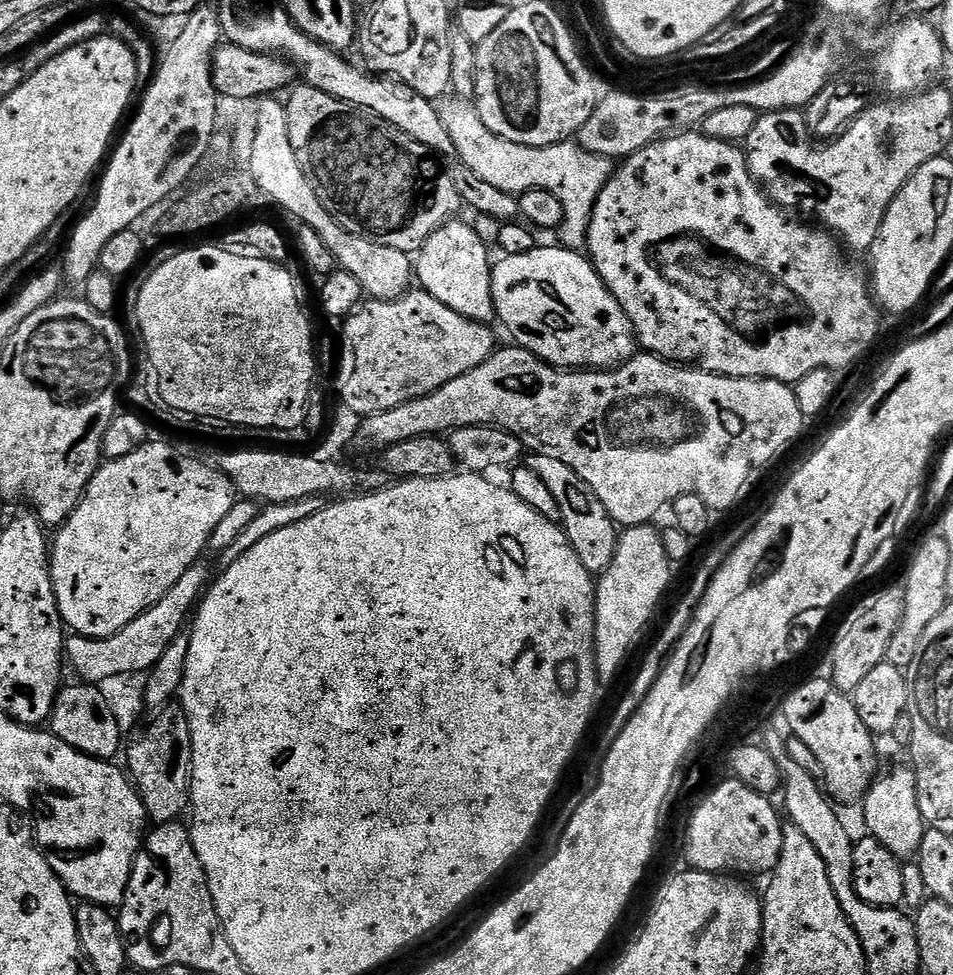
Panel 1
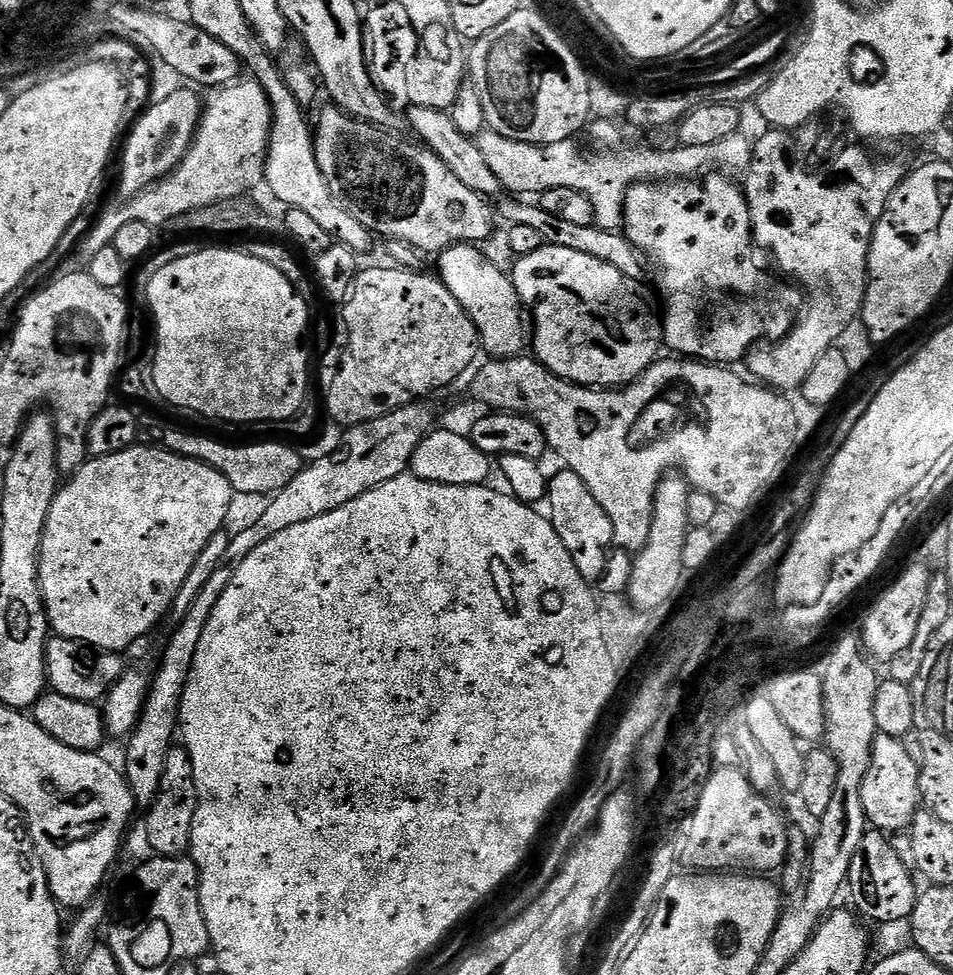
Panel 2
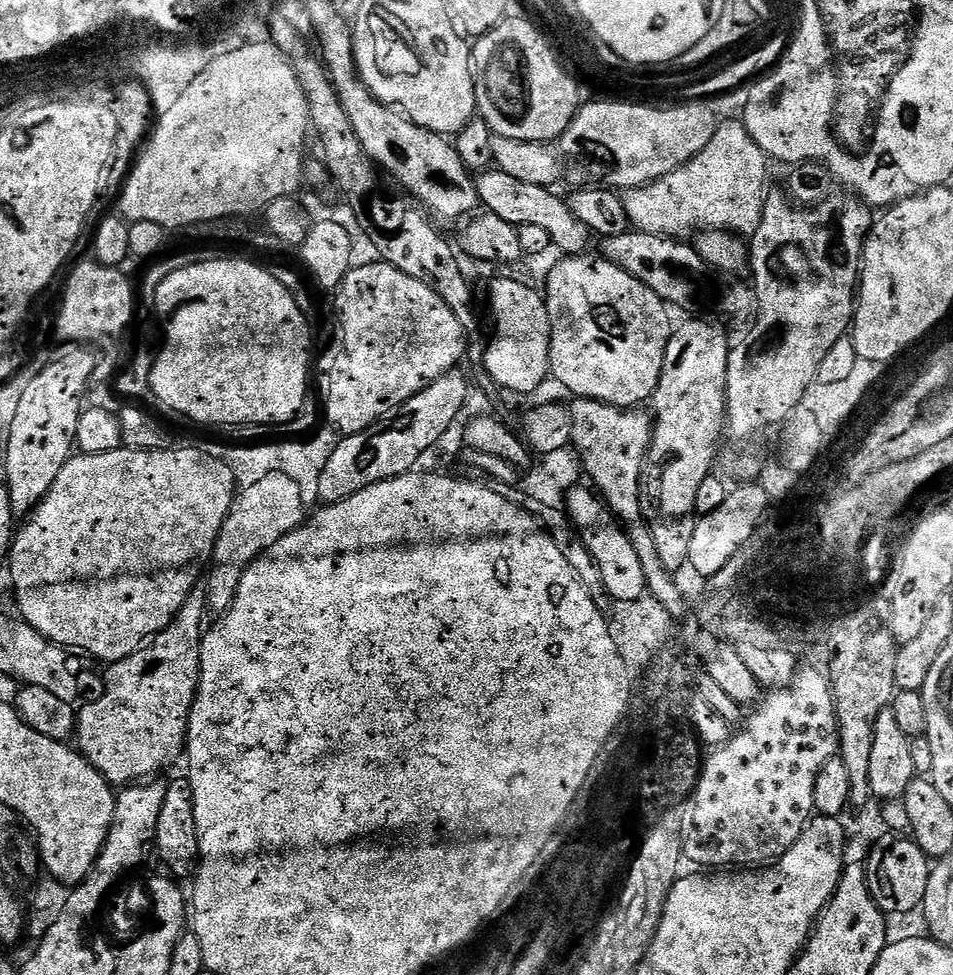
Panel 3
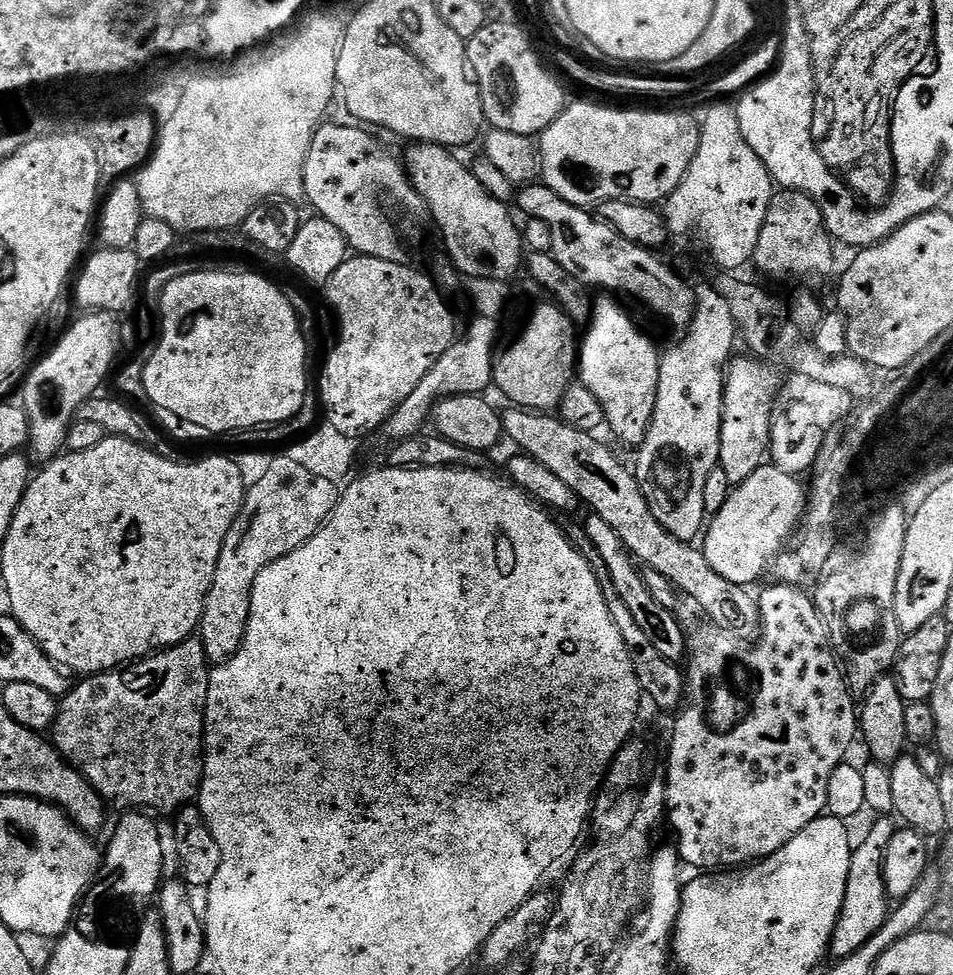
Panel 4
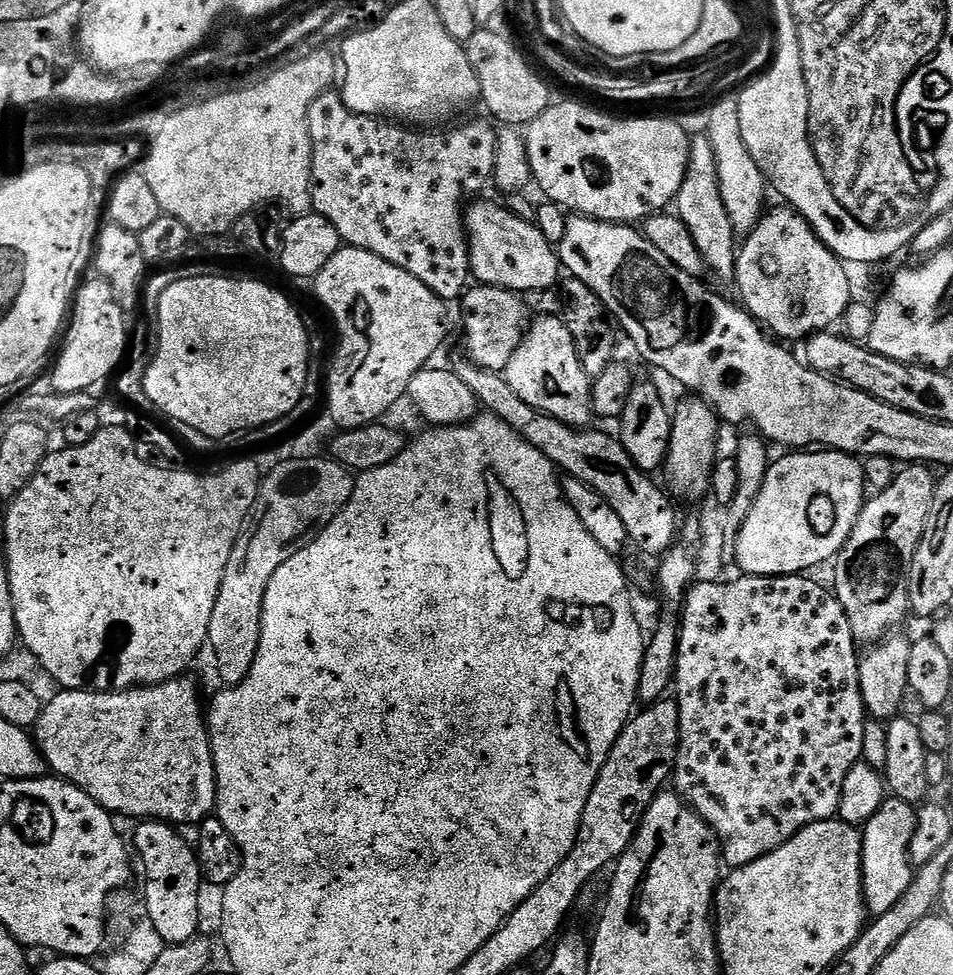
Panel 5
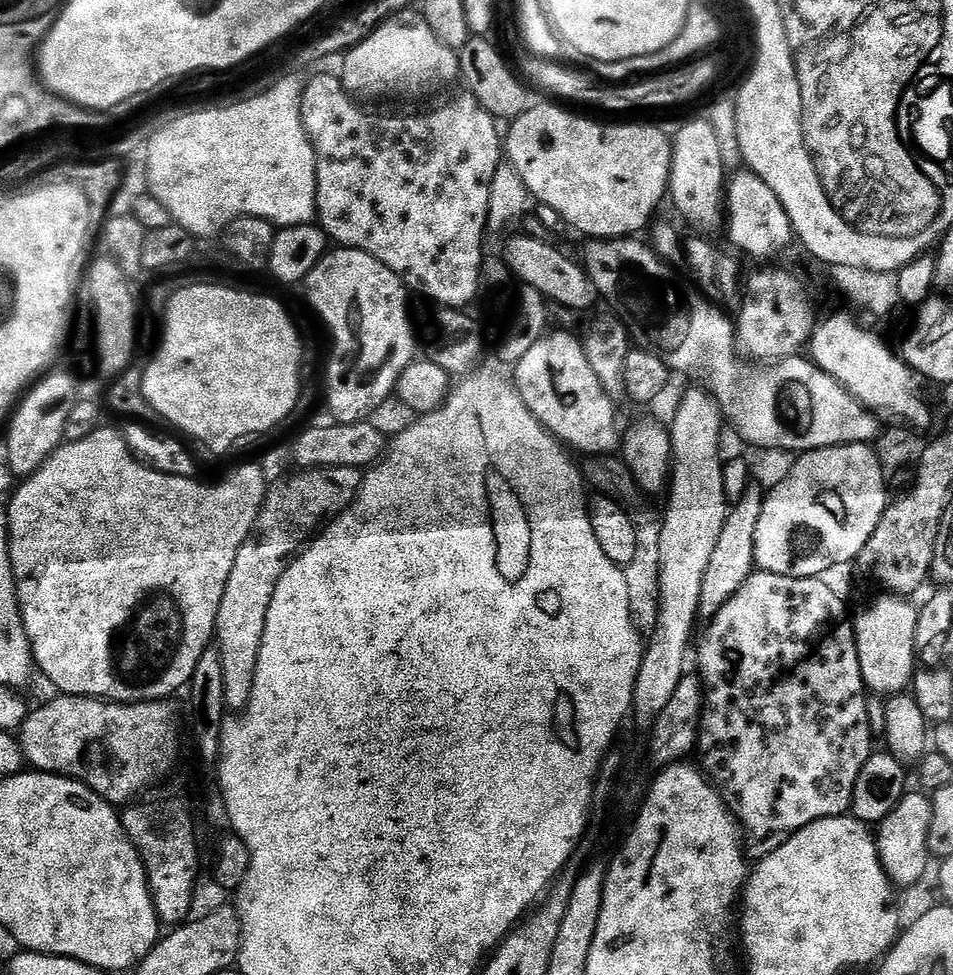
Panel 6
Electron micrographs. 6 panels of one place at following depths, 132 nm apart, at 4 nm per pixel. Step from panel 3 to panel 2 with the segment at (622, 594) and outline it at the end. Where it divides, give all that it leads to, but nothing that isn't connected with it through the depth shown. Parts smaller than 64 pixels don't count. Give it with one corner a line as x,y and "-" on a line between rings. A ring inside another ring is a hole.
567,470
549,479
546,484
547,504
554,530
558,538
562,538
562,546
570,550
574,566
578,566
578,574
582,574
597,593
627,593
633,557
623,550
614,550
614,526
606,510
598,506
598,498
590,494
586,482

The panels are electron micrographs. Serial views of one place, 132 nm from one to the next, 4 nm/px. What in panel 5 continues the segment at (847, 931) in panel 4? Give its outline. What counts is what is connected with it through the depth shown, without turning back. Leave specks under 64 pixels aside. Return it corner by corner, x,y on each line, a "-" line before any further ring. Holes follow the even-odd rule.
885,798
878,806
878,814
862,826
862,890
865,909
873,917
889,912
898,898
910,890
914,865
908,851
914,838
916,813
917,809
905,800

